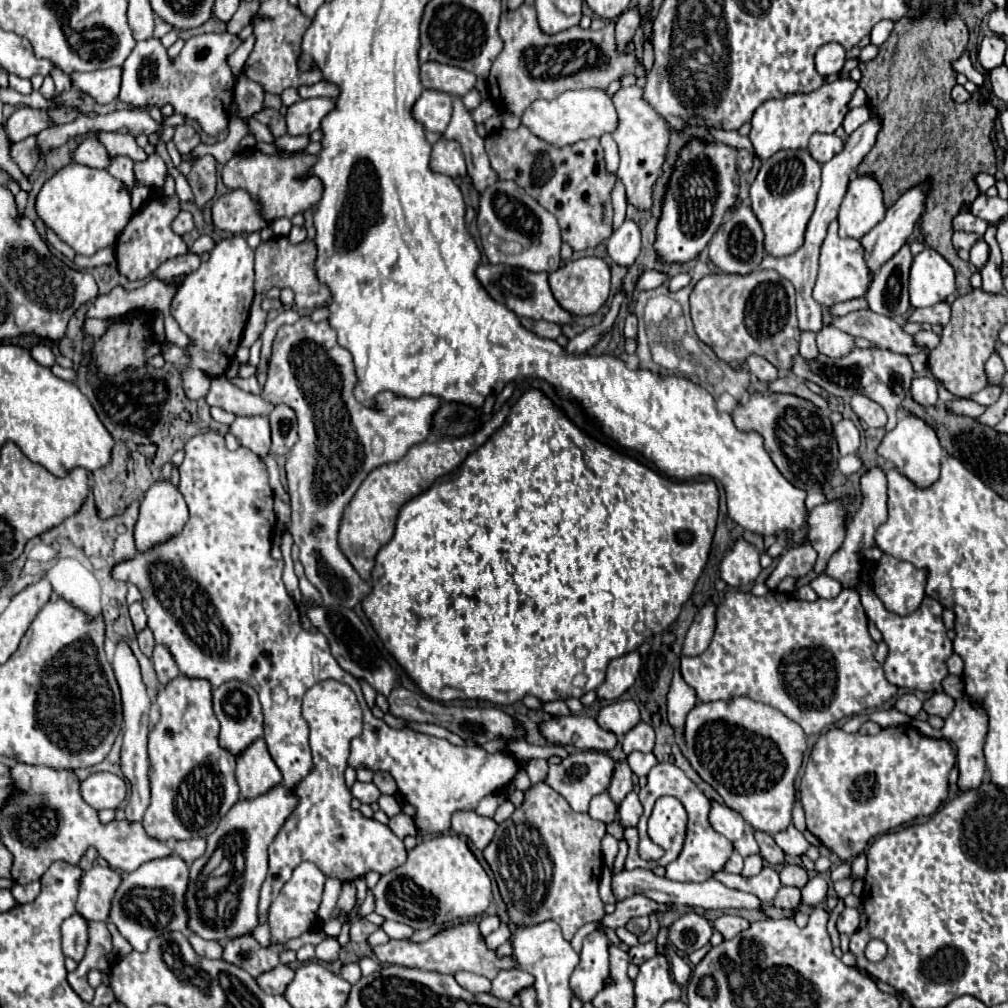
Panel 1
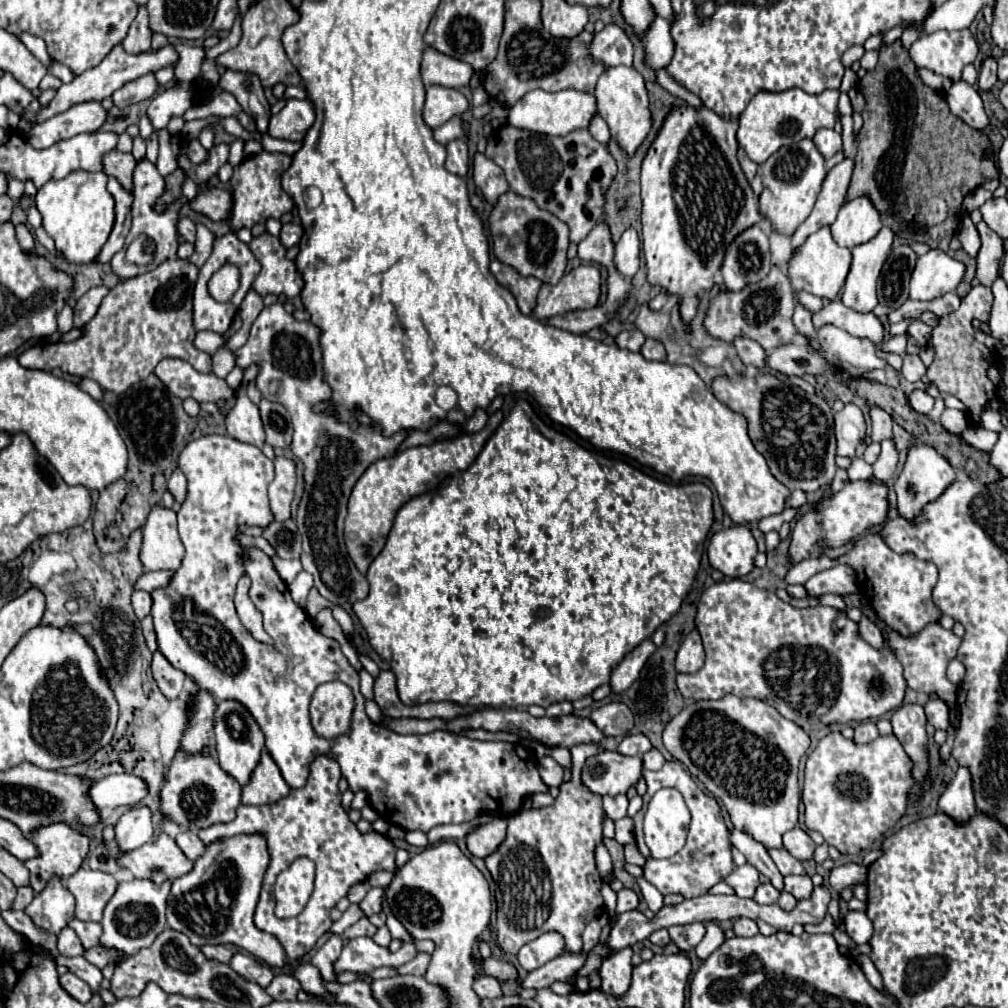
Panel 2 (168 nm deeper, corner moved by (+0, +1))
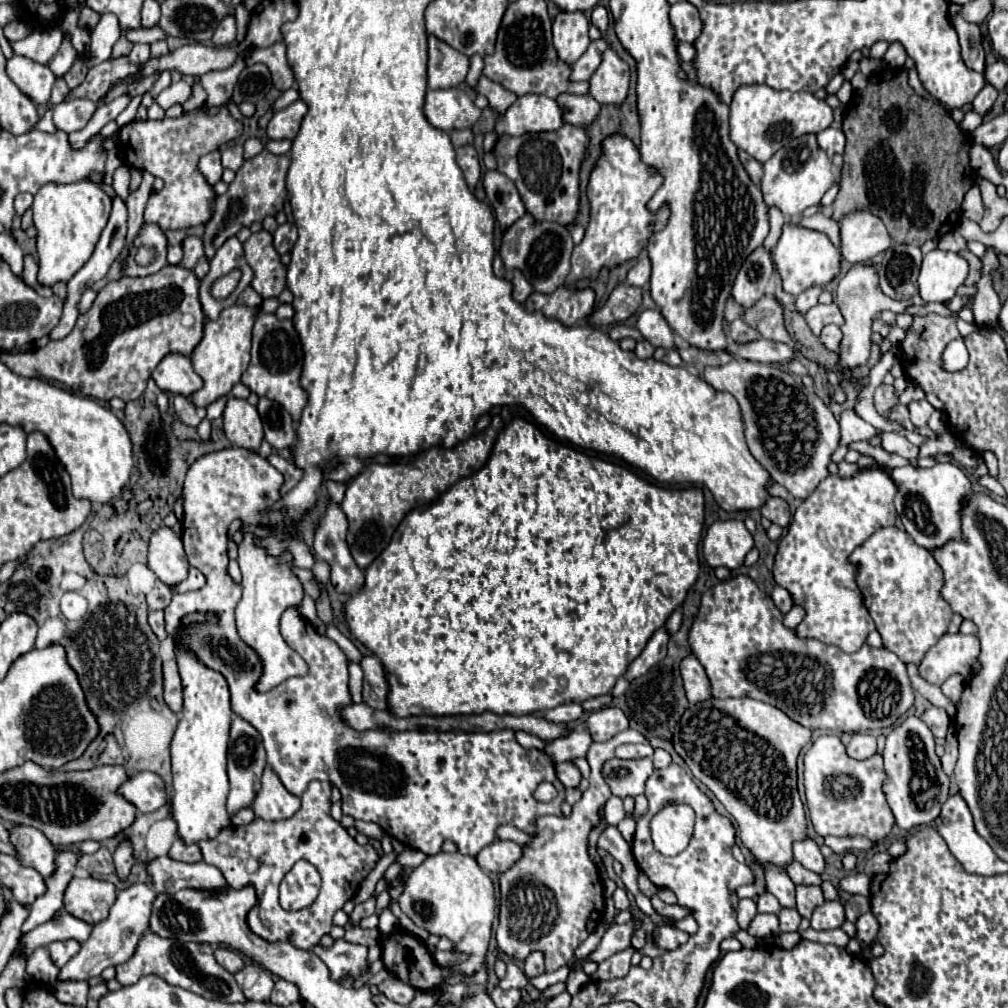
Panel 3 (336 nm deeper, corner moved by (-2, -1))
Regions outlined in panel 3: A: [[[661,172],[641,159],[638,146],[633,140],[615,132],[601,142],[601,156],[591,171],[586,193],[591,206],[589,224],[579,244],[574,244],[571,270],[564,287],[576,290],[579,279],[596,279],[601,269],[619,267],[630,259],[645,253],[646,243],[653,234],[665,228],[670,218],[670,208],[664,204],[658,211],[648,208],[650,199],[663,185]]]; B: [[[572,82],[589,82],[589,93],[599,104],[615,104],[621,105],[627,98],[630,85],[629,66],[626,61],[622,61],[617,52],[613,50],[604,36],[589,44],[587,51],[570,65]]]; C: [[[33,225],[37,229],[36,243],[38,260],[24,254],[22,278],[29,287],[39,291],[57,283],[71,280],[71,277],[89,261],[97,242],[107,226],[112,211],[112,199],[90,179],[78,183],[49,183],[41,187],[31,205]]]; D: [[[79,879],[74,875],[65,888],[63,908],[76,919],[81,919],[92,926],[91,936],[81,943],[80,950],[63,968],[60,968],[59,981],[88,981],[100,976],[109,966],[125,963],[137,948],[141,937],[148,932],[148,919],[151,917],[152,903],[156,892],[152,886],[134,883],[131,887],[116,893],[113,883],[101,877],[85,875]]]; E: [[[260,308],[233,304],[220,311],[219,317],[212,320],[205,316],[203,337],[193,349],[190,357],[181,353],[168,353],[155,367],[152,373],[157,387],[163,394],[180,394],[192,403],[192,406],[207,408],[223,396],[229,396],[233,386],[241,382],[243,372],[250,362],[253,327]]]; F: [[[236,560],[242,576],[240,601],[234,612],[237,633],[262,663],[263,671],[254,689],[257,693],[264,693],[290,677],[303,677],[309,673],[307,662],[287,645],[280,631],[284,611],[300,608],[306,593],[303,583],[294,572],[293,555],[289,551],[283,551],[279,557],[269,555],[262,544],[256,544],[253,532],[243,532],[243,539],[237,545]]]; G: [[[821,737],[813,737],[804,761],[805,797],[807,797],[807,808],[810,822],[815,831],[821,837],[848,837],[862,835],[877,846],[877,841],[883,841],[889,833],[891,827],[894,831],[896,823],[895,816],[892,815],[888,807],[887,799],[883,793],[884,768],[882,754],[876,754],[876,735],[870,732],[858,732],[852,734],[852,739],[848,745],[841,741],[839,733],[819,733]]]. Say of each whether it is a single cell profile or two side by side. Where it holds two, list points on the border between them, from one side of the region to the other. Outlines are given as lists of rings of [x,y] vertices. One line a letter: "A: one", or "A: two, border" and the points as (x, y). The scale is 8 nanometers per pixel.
A: one
B: two, border (610, 46), (607, 46), (602, 51), (600, 63), (588, 80)
C: two, border (38, 260), (36, 280), (41, 288)
D: two, border (117, 893), (108, 910), (108, 914), (92, 926)
E: two, border (190, 357), (192, 369), (202, 380), (202, 384), (187, 397)
F: one
G: two, border (846, 745), (845, 751), (857, 760), (862, 760), (875, 754)

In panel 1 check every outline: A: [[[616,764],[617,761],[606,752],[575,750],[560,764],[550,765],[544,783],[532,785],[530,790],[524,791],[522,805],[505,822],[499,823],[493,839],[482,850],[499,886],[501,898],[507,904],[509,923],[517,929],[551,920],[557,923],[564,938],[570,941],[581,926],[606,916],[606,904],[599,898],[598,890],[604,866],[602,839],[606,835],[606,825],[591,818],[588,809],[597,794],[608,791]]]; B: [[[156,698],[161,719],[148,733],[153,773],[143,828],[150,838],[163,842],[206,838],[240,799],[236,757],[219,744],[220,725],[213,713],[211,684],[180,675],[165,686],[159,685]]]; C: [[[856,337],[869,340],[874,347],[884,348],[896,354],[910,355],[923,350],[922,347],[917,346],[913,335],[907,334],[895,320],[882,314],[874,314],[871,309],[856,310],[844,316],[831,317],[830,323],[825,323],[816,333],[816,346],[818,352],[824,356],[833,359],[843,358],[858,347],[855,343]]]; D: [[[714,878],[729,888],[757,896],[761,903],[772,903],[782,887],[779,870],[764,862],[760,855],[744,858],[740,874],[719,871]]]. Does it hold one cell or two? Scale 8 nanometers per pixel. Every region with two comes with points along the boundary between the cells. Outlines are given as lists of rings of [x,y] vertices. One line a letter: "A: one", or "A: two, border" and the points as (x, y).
A: two, border (544, 783), (555, 789), (573, 809), (587, 813)
B: one
C: two, border (829, 323), (842, 330), (855, 337)
D: two, border (765, 862), (761, 869), (750, 877), (739, 874)

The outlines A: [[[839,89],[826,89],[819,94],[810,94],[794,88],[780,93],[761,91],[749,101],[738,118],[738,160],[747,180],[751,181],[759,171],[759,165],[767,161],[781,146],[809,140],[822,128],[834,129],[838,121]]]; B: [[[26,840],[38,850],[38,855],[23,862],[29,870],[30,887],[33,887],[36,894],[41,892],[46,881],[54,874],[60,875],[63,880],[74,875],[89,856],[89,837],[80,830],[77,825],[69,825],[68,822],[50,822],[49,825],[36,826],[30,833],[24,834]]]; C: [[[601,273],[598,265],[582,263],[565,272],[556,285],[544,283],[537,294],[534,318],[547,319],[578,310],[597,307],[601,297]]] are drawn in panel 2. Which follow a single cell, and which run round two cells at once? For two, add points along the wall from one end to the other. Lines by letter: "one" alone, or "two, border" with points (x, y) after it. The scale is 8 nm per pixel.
A: two, border (739, 146), (752, 160), (759, 164)
B: one
C: one

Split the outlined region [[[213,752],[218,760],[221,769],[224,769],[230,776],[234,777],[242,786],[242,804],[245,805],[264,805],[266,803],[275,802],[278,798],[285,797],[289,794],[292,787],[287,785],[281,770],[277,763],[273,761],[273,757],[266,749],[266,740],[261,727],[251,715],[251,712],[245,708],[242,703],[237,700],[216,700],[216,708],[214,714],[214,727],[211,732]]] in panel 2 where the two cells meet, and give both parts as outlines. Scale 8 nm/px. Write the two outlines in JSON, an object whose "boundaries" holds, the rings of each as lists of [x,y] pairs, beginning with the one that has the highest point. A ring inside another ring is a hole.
{"boundaries":[[[[233,699],[216,700],[214,727],[211,735],[213,752],[221,769],[234,777],[241,786],[245,786],[258,764],[262,749],[266,748],[266,740],[261,727],[251,712],[239,701]]],[[[266,748],[252,771],[249,782],[242,786],[242,804],[264,805],[275,802],[289,794],[292,787],[287,785],[281,770]]]]}

